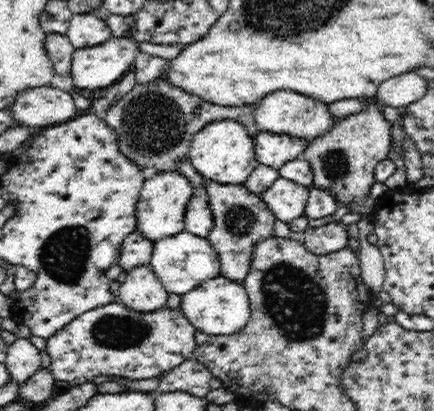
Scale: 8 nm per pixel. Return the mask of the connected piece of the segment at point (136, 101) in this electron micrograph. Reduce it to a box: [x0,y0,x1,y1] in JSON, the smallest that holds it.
[105,77,258,172]

